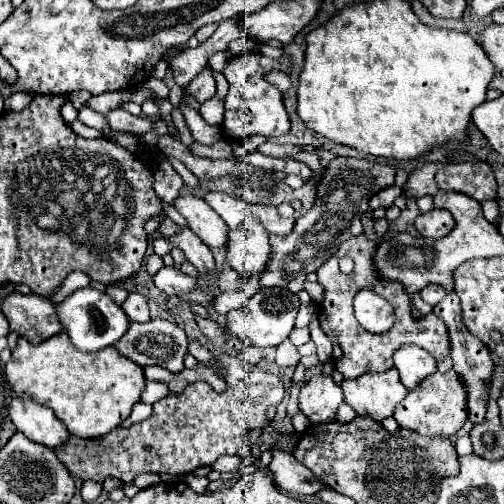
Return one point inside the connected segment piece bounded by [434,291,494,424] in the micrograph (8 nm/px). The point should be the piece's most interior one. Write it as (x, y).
(472, 361)

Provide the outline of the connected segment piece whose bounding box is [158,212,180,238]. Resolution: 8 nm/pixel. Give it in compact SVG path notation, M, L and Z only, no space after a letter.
M164 212L162 216L164 216L164 220L162 220L162 224L160 224L158 232L160 232L164 238L166 238L166 236L172 236L172 234L176 234L176 232L180 232L180 226L178 226L178 224L174 224L174 222L172 222L172 218L170 218L166 212Z

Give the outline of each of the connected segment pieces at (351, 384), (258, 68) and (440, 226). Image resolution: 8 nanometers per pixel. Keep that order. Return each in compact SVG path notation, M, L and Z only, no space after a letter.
M390 368L390 370L386 370L386 372L368 372L368 374L362 374L360 378L344 380L344 382L340 384L340 388L342 388L342 392L344 392L344 402L346 402L346 404L342 404L342 406L338 408L338 412L336 412L336 422L340 422L340 424L348 424L350 420L354 420L356 412L358 412L360 416L368 416L368 418L372 418L372 420L376 420L376 422L382 422L384 418L388 418L388 416L394 414L396 404L398 404L400 400L404 400L404 396L408 394L408 390L402 386L402 382L400 382L400 378L398 378L398 370L396 370L396 368Z
M246 52L240 56L232 56L224 68L224 76L230 84L228 94L224 98L224 122L222 122L222 132L230 140L244 140L252 134L262 134L262 136L282 136L290 130L290 120L282 104L282 94L276 86L268 84L264 78L266 72L270 70L282 70L286 72L290 66L288 56L284 54L280 60L270 60L262 54Z
M432 210L430 214L422 214L416 218L416 228L424 238L444 238L448 232L452 232L454 218L446 210Z

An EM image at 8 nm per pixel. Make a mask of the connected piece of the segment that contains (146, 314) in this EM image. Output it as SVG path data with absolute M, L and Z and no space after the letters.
M130 292L126 302L122 304L124 312L132 322L148 322L150 320L150 308L148 308L148 298L136 292Z

